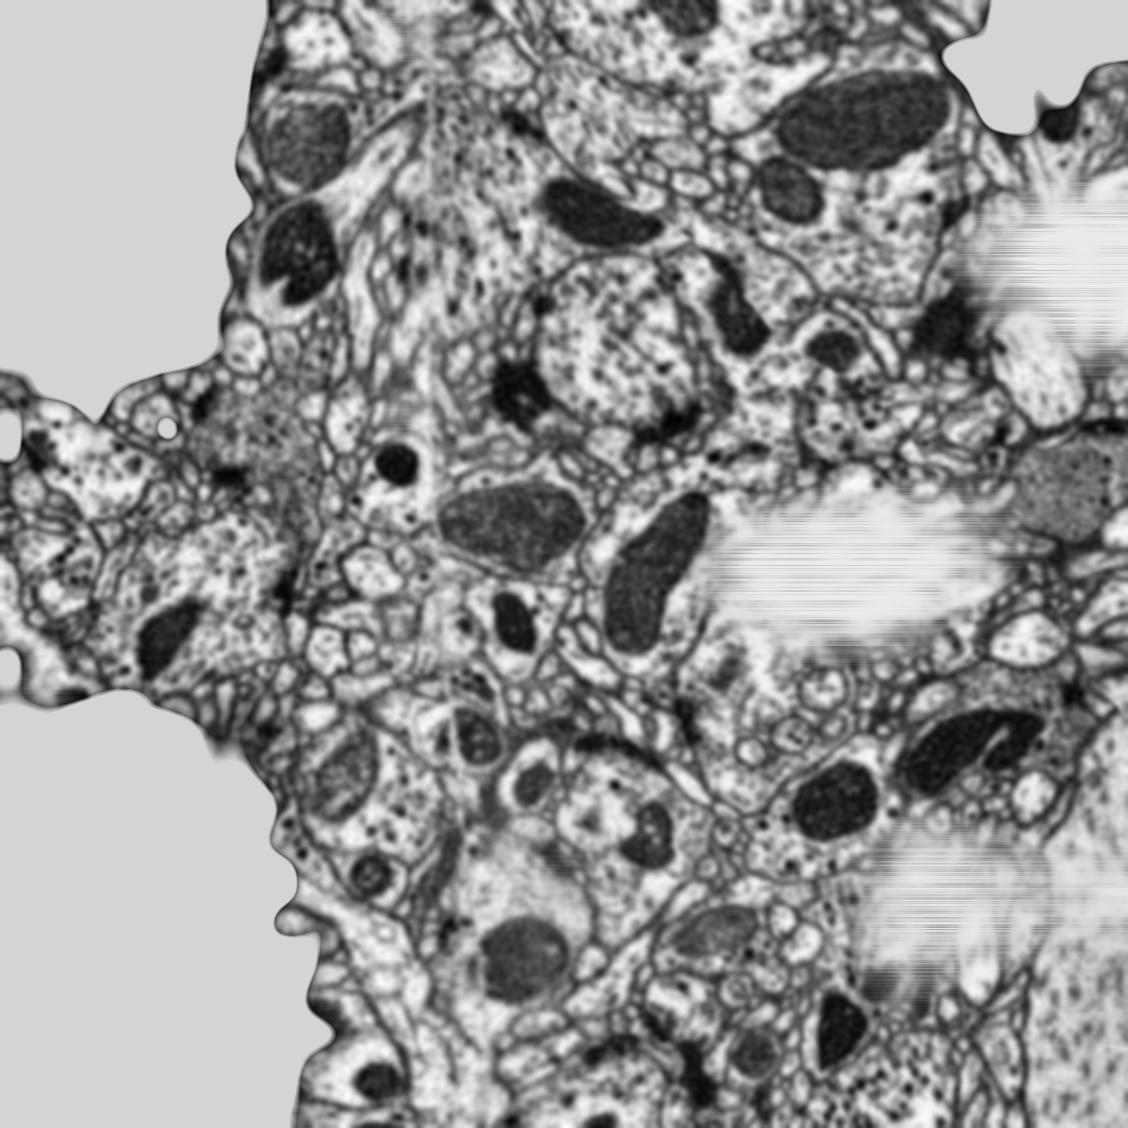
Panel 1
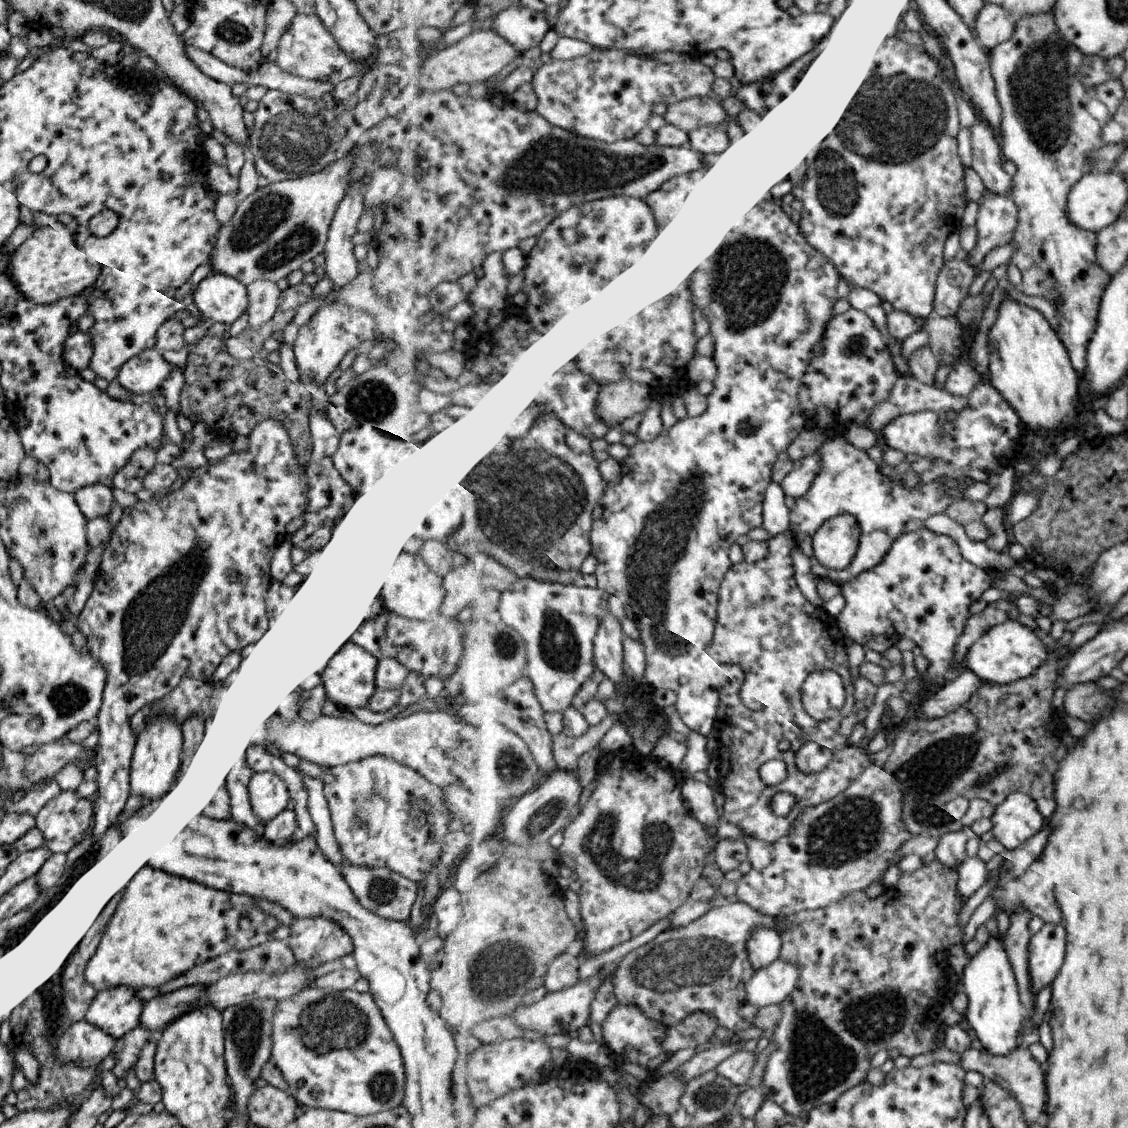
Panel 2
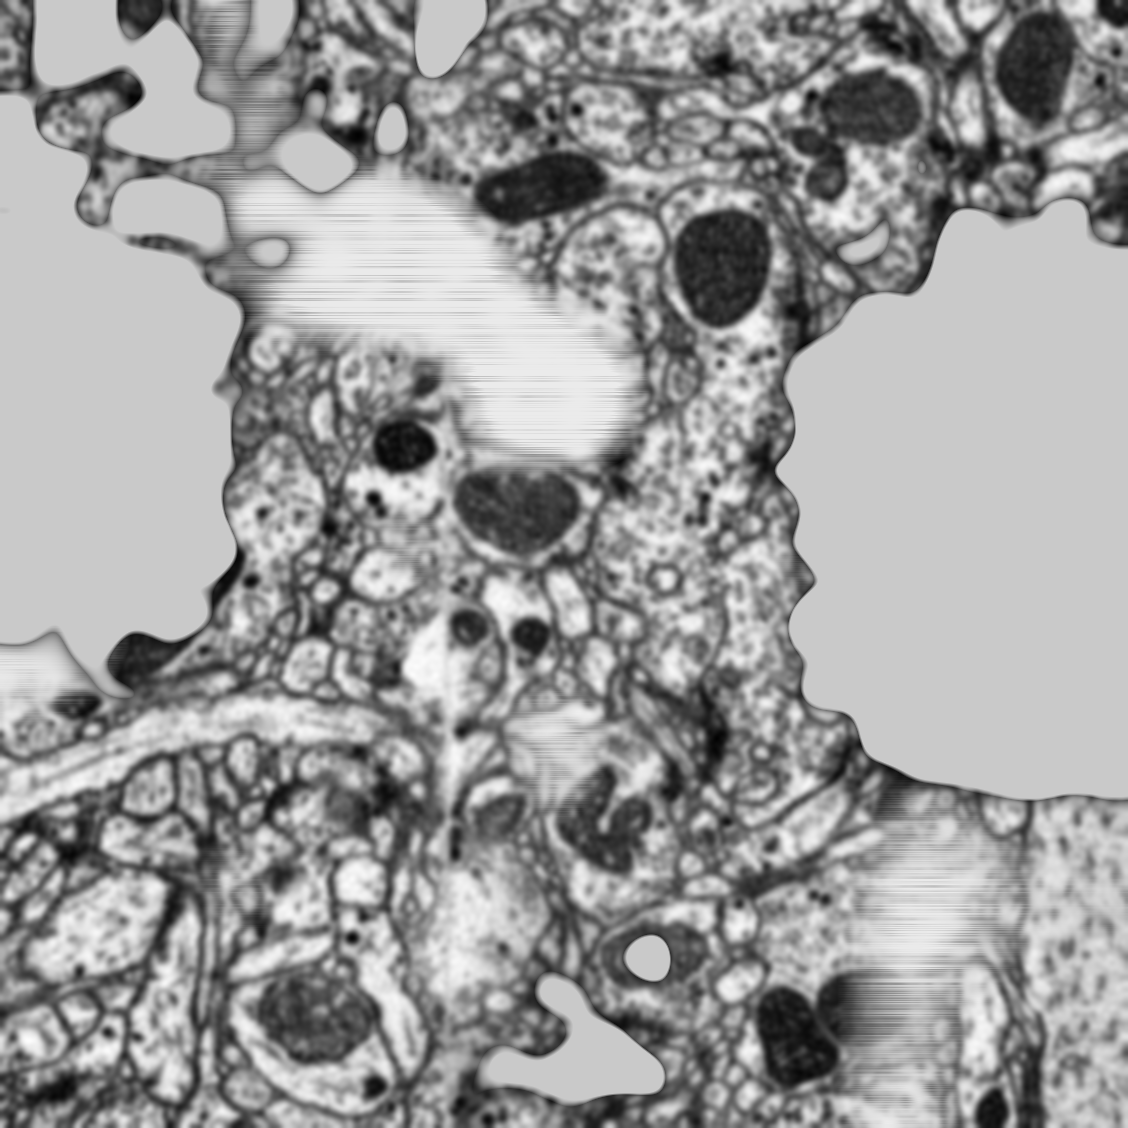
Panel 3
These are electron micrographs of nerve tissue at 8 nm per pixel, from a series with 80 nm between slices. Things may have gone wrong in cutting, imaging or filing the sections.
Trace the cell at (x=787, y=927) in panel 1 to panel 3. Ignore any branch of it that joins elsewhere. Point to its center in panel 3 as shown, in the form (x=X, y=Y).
(x=740, y=920)

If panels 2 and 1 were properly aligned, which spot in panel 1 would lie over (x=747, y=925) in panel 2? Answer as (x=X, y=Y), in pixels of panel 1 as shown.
(x=761, y=894)

